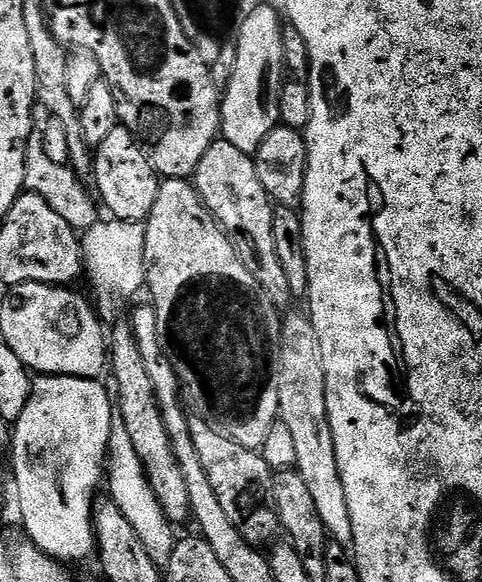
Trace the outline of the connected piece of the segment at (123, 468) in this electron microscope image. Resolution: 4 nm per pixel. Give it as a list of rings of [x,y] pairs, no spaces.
[[[118,412],[113,413],[112,431],[108,441],[106,494],[114,504],[118,504],[118,508],[124,510],[126,520],[130,520],[134,532],[138,532],[142,544],[148,549],[148,555],[158,564],[167,563],[174,545],[173,527],[154,496],[152,485],[148,483],[148,473],[144,471],[138,452],[134,452],[134,440],[130,440],[130,432],[126,432],[126,424]]]

